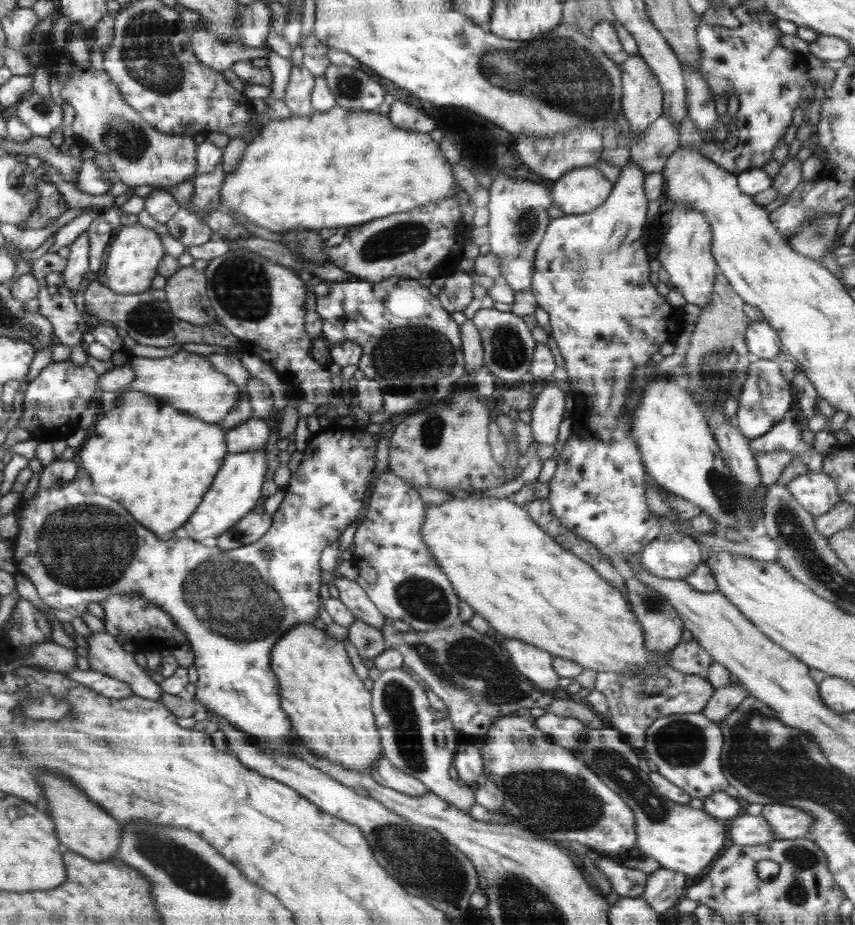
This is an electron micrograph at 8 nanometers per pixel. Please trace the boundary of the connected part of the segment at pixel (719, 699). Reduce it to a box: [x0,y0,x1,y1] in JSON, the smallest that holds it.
[702,683,749,723]

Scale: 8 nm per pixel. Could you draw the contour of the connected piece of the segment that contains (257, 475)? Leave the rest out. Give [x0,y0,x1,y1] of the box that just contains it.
[185,452,266,543]

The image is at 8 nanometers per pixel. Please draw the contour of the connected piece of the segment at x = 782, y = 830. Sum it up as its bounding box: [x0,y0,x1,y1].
[761,804,815,840]

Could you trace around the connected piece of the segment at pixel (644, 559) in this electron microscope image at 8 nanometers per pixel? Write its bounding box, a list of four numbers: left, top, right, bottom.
[641,532,702,579]

